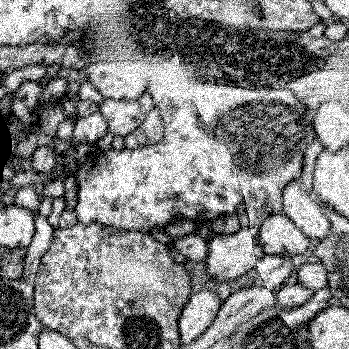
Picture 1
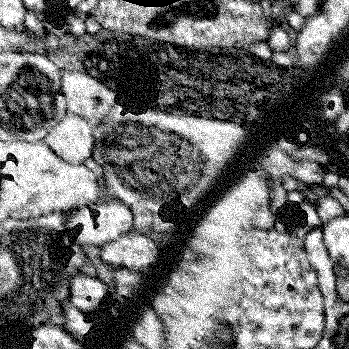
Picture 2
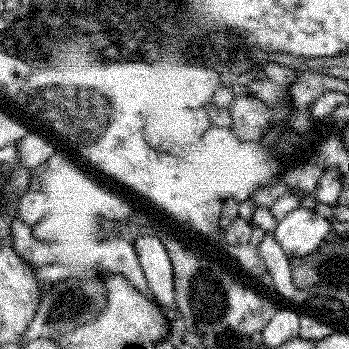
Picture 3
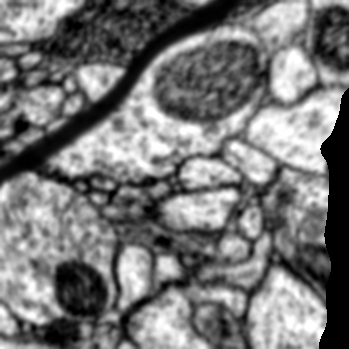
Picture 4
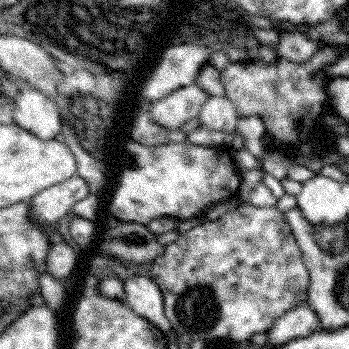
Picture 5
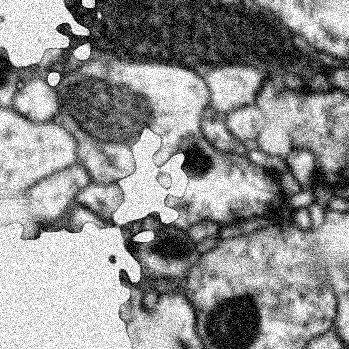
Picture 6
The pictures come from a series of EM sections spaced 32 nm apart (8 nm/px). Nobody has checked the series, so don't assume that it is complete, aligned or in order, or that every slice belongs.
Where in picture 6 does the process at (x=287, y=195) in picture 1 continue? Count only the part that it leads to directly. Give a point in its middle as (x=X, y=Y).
(x=50, y=197)

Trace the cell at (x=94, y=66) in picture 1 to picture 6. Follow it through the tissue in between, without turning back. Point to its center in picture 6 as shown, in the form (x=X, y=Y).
(x=232, y=86)

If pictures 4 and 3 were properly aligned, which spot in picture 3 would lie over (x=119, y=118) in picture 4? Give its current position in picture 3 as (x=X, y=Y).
(x=135, y=153)

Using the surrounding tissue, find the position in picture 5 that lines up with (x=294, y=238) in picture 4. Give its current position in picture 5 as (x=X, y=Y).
(x=17, y=287)

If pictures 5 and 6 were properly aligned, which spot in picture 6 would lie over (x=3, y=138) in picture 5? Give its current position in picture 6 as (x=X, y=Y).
(x=2, y=120)

